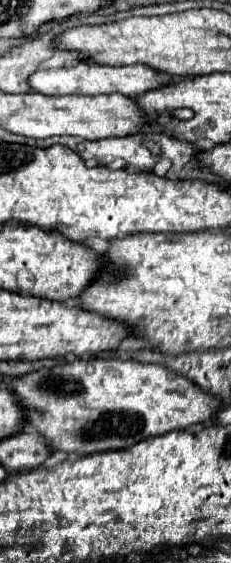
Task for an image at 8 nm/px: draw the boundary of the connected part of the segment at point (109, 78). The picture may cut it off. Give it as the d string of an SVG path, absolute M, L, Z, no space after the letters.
M79 61L75 67L61 67L61 69L43 69L35 71L29 77L31 91L45 93L45 95L111 95L111 93L123 93L127 97L137 97L149 89L161 87L165 81L157 77L155 69L147 65L127 65L127 67L109 67L109 65L97 65L97 63L85 63Z

